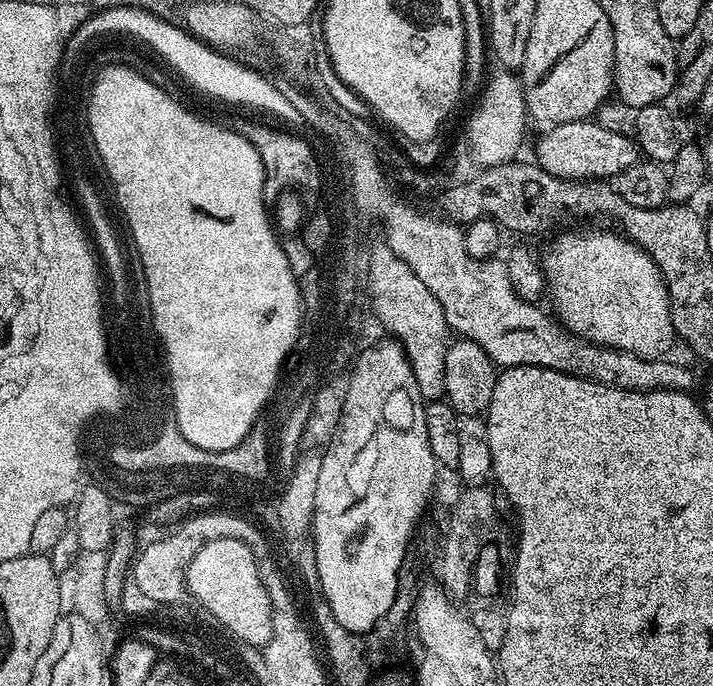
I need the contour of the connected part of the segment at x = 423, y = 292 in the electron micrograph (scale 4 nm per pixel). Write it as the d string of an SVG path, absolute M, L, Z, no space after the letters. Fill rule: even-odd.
M378 245L375 257L372 275L374 290L379 293L375 297L377 312L380 312L381 320L388 328L393 328L396 335L404 339L408 371L414 374L418 391L429 402L439 401L444 396L446 386L446 354L450 345L450 329L442 302L438 302L438 298L426 290L422 278L418 278L418 274L414 274L392 248Z

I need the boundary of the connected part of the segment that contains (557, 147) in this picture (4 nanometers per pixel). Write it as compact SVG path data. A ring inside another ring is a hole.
M592 118L558 124L545 132L548 133L536 144L534 160L542 170L560 179L607 181L638 160L638 149L632 136L614 134L614 130L602 130L602 126L598 126Z

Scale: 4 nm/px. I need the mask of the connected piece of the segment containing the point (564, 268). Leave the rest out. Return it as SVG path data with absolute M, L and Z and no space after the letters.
M596 228L593 232L564 232L552 244L552 249L545 256L542 256L542 269L546 281L546 292L552 295L552 300L556 303L555 319L566 320L568 324L578 332L583 332L585 336L592 336L592 339L608 341L609 344L623 345L624 348L635 349L636 353L652 354L659 357L674 341L672 331L672 303L668 301L668 286L664 282L664 273L656 263L652 261L646 249L642 249L633 240L629 240L624 234L614 230L614 232L603 232Z

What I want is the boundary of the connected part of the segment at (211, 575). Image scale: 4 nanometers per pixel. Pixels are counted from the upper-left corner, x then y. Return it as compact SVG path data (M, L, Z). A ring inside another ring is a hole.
M234 538L206 542L190 562L186 588L200 600L205 613L220 616L247 640L264 640L271 636L270 598L260 577L260 565L252 548Z

